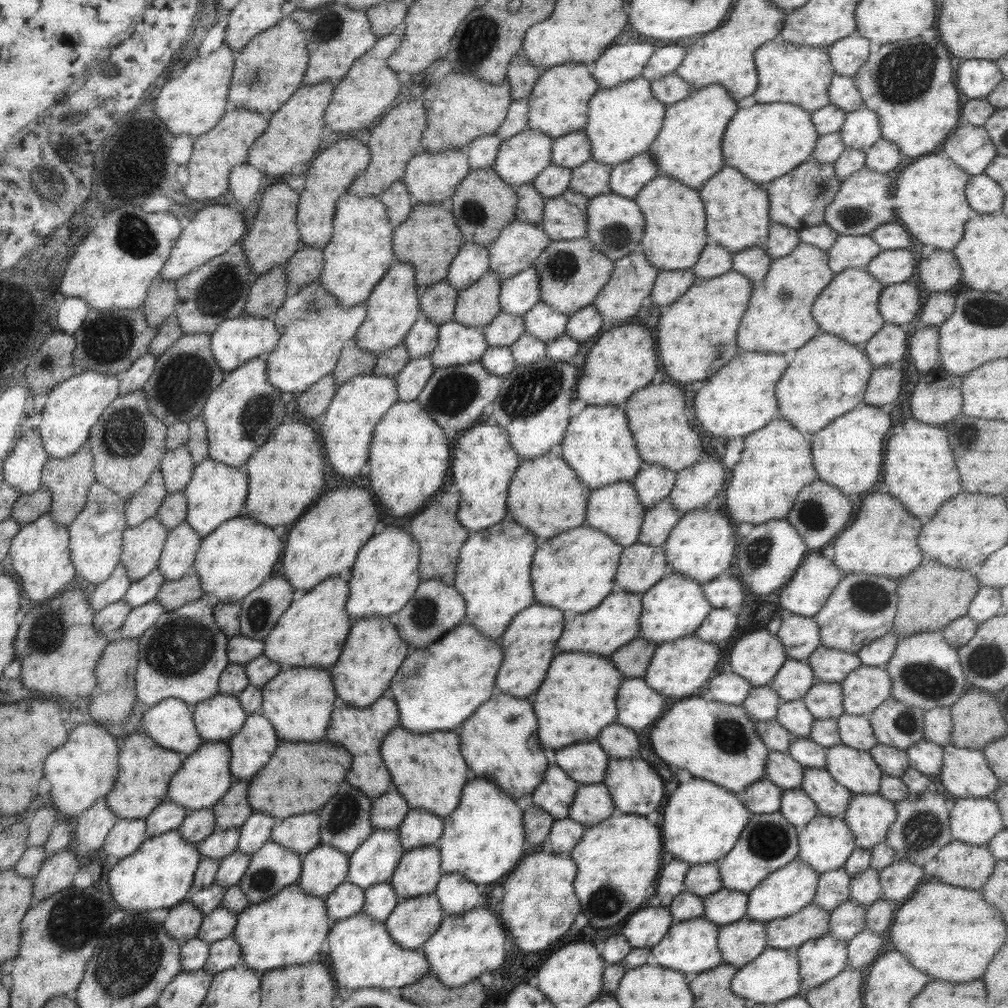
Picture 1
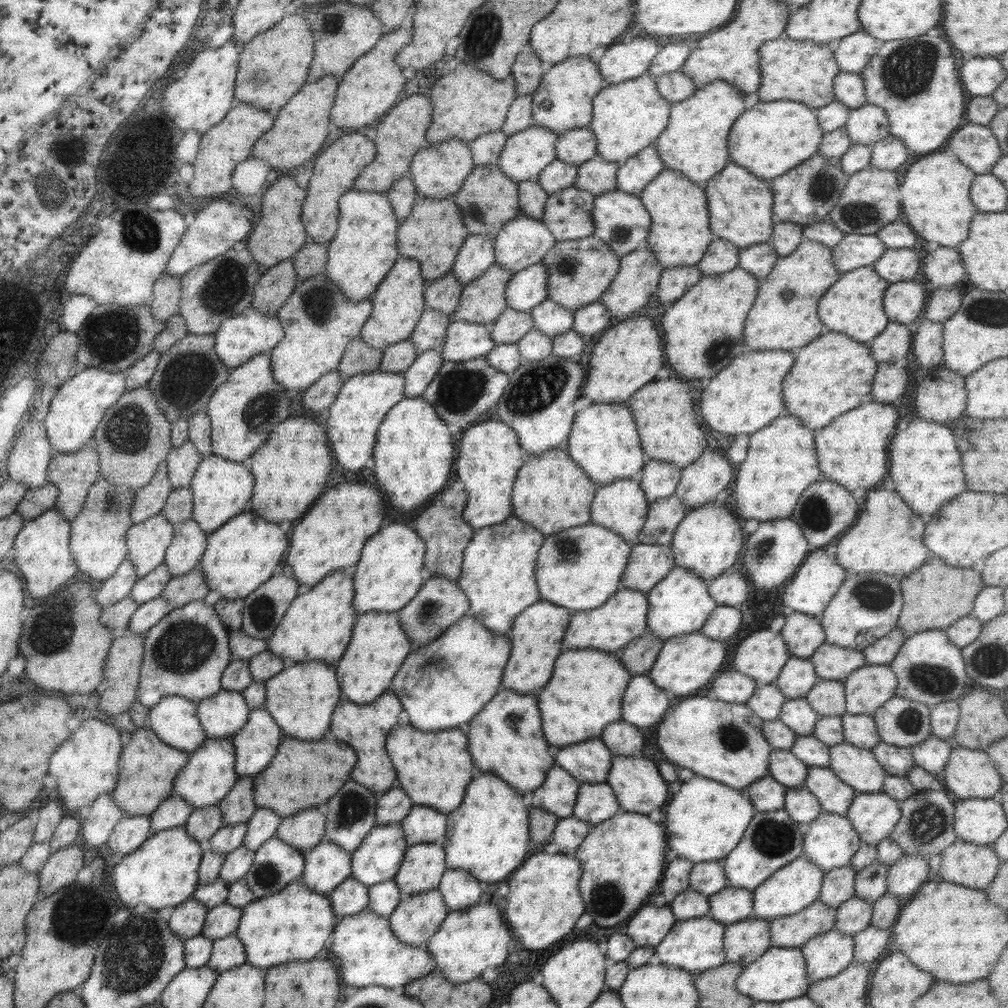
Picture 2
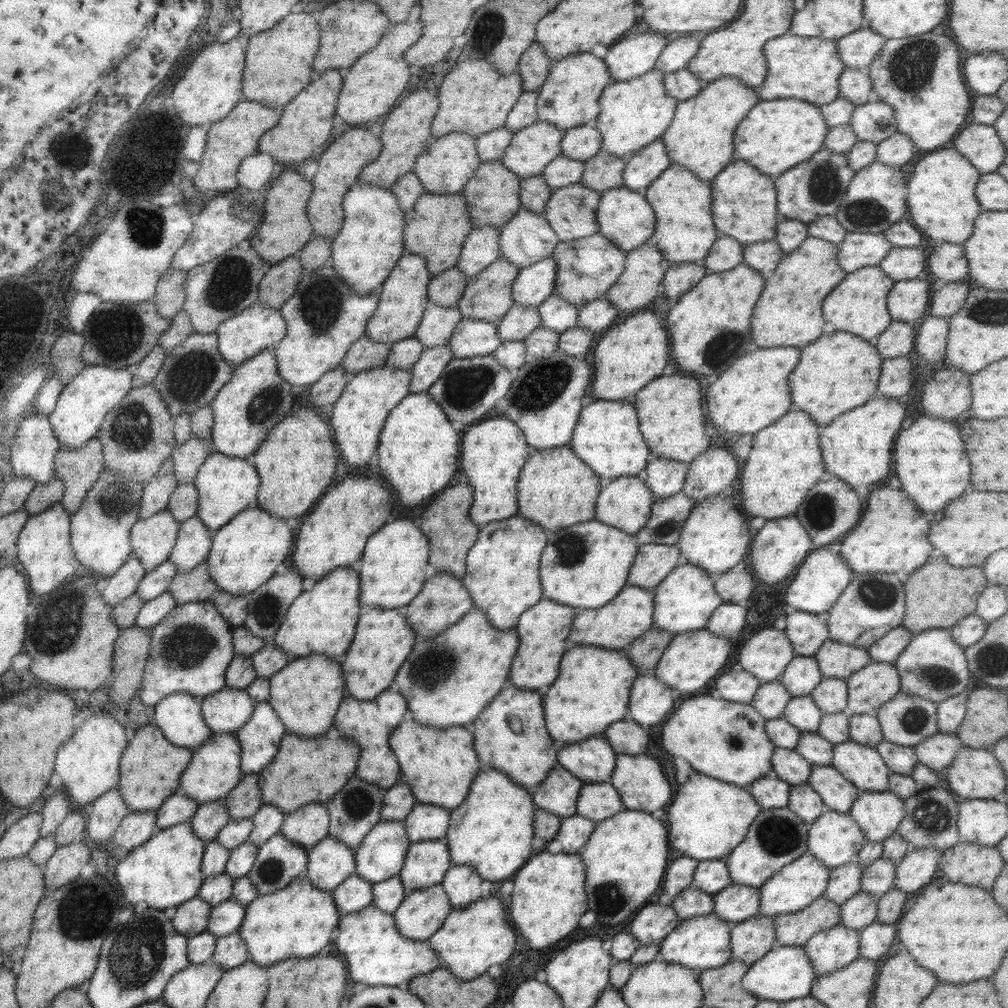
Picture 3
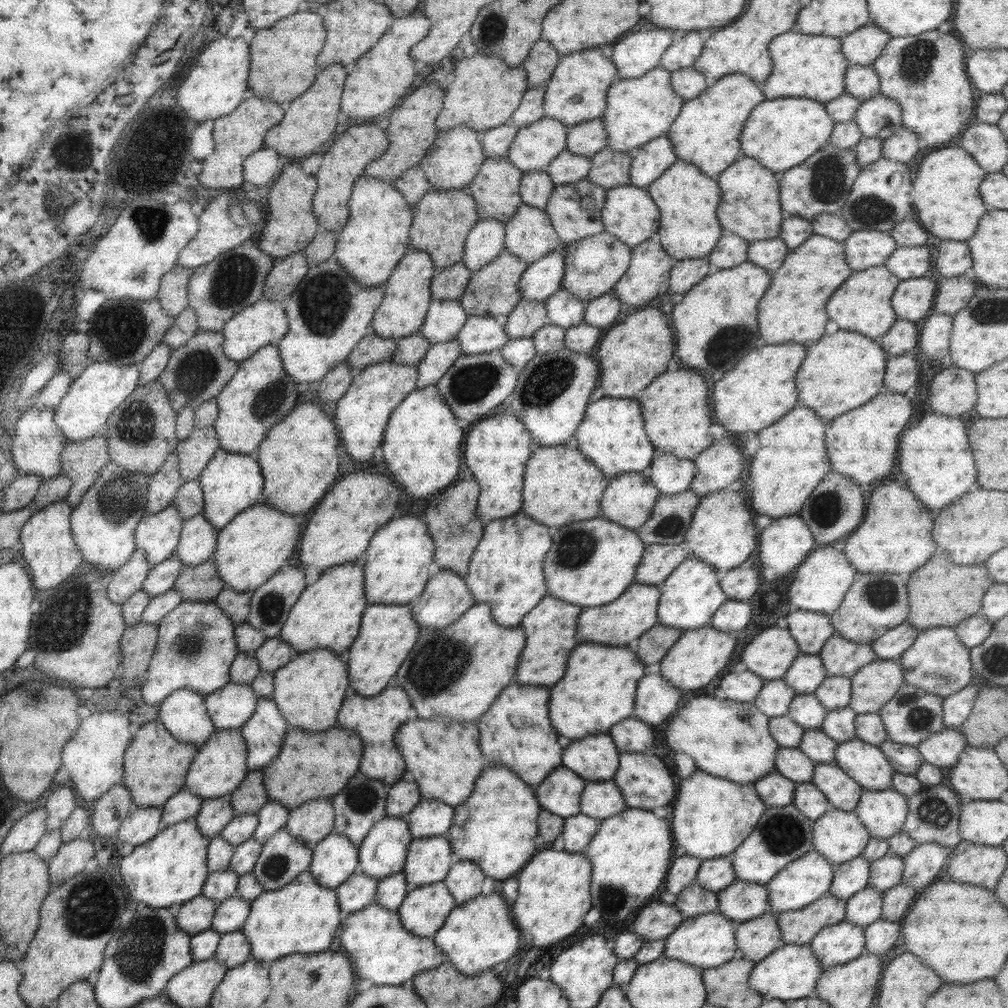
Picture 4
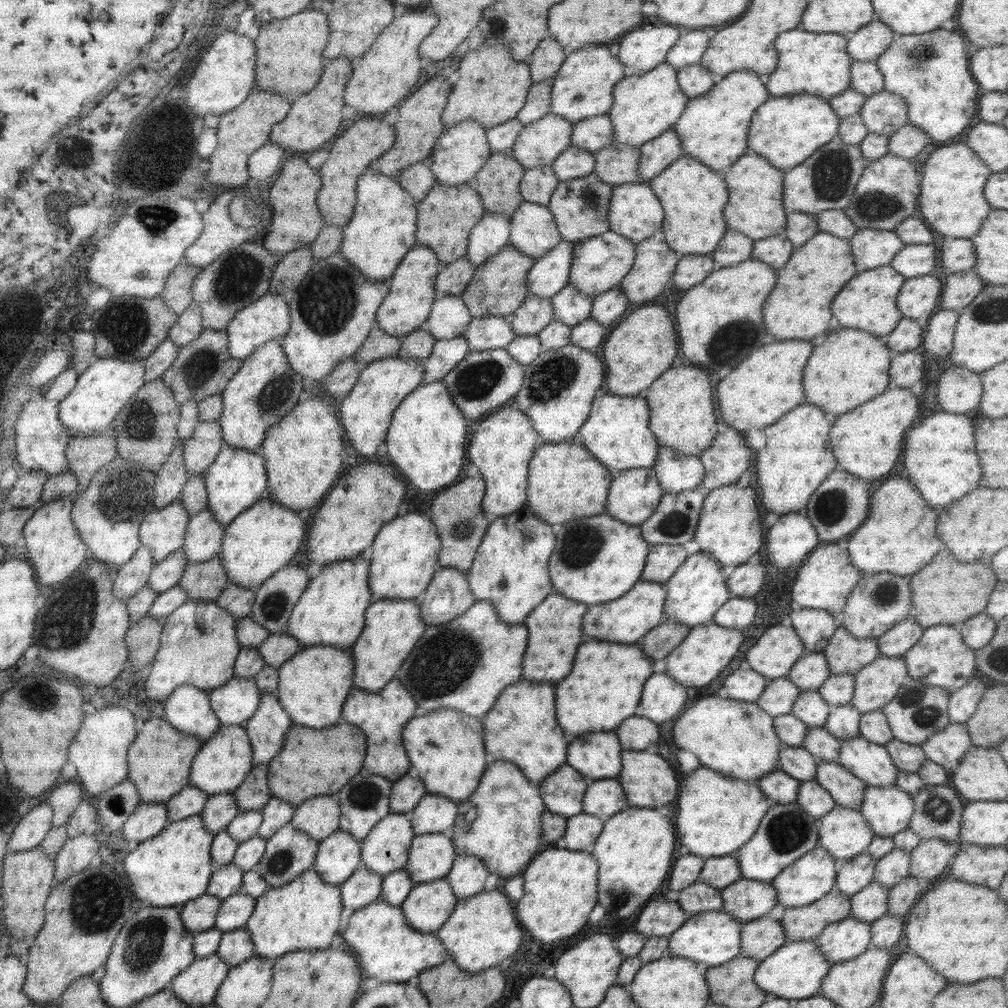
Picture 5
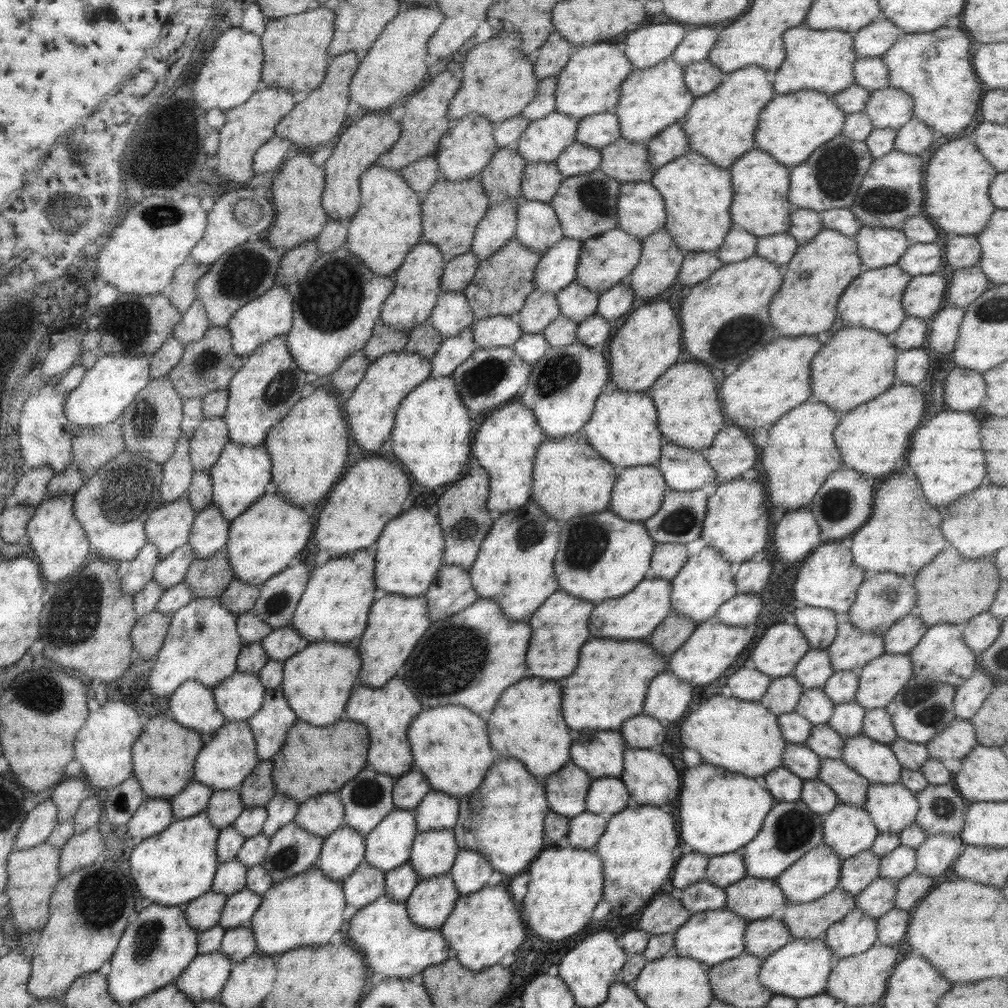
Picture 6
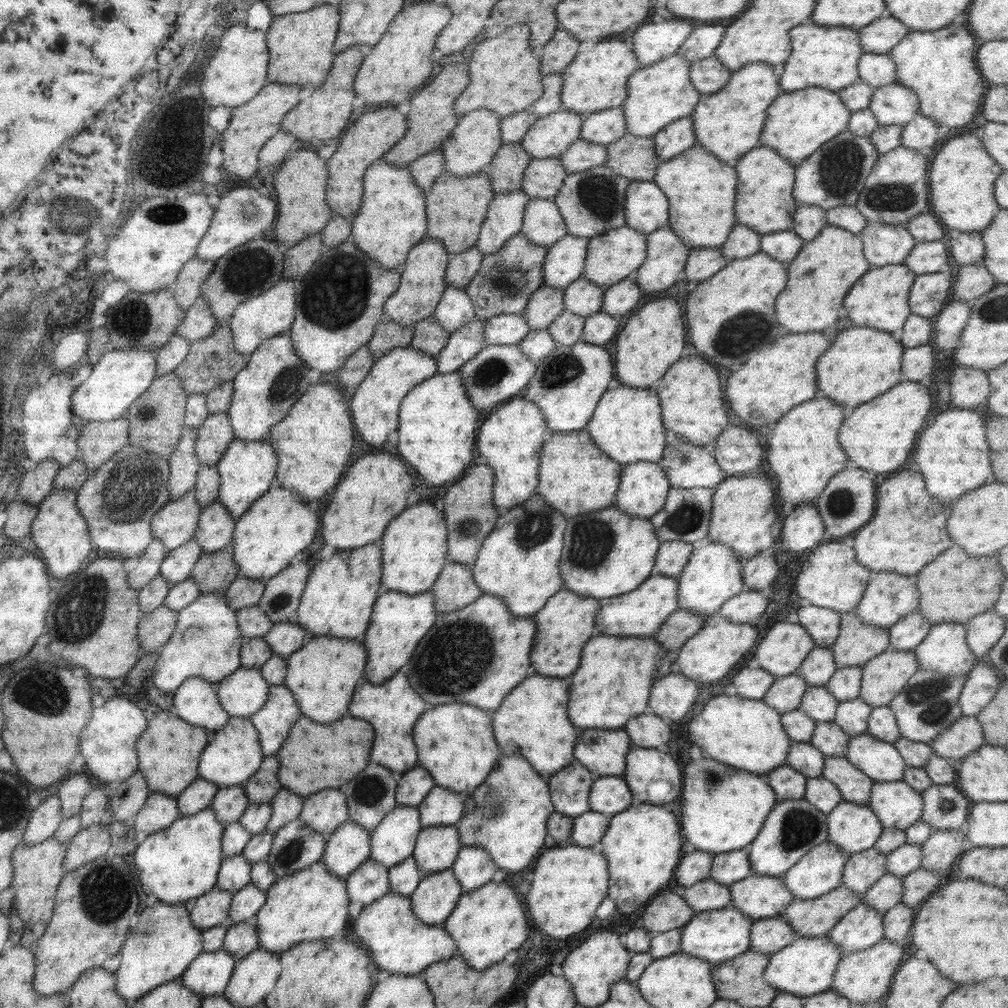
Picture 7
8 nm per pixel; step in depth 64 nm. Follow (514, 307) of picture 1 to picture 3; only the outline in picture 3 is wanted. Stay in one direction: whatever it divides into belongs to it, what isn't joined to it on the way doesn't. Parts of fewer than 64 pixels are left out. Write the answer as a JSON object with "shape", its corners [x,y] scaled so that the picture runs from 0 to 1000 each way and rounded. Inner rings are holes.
{"shape":[[[546,253],[515,267],[506,284],[509,303],[529,306],[541,298],[549,290],[551,267],[553,264]]]}

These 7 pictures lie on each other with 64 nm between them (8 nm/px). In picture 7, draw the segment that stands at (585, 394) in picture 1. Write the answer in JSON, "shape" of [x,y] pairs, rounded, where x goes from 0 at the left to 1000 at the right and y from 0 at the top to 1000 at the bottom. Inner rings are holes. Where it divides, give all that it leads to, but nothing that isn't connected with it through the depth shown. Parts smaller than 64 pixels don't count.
{"shape":[[[666,295],[642,300],[620,319],[610,335],[608,351],[609,380],[624,385],[647,385],[668,359],[672,359],[681,338],[676,308]]]}

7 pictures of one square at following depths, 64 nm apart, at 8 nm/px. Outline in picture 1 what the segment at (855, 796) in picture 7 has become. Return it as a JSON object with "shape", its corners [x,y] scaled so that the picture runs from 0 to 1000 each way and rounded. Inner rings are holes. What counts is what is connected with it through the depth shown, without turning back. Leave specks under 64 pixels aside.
{"shape":[[[817,762],[798,763],[792,782],[807,794],[813,809],[826,812],[836,812],[837,804],[845,790],[845,787],[830,778]]]}

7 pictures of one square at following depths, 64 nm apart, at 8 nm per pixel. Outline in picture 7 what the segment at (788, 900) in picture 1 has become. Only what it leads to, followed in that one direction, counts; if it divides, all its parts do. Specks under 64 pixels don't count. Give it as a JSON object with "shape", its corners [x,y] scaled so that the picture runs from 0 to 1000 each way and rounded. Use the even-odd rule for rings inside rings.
{"shape":[[[818,833],[801,843],[773,871],[787,892],[805,893],[834,877],[840,852],[838,845]]]}

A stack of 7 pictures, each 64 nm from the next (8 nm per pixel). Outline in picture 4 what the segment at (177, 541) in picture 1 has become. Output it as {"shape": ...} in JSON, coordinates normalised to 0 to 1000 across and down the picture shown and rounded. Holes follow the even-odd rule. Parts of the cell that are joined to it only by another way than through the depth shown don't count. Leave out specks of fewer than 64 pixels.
{"shape":[[[201,510],[183,515],[176,543],[171,548],[180,556],[181,563],[193,563],[209,554],[213,547],[215,524],[211,524]]]}

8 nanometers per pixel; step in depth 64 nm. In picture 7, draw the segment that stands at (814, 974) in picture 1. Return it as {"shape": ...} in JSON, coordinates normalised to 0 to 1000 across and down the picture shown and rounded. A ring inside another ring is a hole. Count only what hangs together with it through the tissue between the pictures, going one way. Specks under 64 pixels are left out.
{"shape":[[[853,894],[821,923],[818,930],[834,942],[834,947],[852,944],[874,934],[874,913],[875,908]]]}

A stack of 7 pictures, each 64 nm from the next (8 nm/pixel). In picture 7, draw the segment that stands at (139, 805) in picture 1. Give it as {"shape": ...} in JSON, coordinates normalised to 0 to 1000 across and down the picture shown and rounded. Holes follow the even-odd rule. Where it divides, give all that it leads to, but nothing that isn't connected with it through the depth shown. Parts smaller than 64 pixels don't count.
{"shape":[[[168,703],[157,705],[146,715],[142,726],[134,735],[134,750],[136,750],[136,766],[142,770],[148,786],[173,791],[184,784],[184,781],[195,772],[195,753],[207,735],[206,729],[205,724],[178,714],[168,706]]]}

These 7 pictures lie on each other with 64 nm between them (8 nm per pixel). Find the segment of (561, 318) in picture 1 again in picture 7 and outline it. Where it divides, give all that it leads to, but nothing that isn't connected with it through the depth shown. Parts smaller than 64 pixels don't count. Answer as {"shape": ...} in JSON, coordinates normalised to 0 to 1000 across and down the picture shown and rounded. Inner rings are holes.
{"shape":[[[575,274],[559,287],[559,309],[576,315],[586,313],[596,306],[598,288]]]}

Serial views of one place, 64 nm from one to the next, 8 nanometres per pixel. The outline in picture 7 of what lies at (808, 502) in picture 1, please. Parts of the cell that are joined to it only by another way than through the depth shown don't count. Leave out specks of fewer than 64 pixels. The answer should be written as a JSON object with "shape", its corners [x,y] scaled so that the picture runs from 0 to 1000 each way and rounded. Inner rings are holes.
{"shape":[[[844,458],[822,473],[816,487],[804,499],[811,504],[811,510],[818,522],[815,537],[838,532],[855,523],[866,510],[868,484],[866,472],[860,467],[849,464]]]}

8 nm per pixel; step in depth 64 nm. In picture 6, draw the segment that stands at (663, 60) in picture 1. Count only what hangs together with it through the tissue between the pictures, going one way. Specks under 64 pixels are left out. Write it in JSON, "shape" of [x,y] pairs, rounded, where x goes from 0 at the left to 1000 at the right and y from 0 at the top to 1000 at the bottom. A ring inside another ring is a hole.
{"shape":[[[708,26],[691,27],[688,30],[682,30],[672,47],[666,51],[663,56],[674,65],[680,65],[687,62],[693,62],[700,58],[705,46],[709,44],[712,29]]]}

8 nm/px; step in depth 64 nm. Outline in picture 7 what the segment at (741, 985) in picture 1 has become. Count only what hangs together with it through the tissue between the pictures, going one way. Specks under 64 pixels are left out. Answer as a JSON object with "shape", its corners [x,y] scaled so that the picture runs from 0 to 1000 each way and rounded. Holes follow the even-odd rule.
{"shape":[[[818,929],[812,931],[791,930],[781,938],[763,947],[758,958],[757,972],[773,985],[785,986],[795,991],[816,985],[824,978],[826,964],[834,951],[834,942]]]}

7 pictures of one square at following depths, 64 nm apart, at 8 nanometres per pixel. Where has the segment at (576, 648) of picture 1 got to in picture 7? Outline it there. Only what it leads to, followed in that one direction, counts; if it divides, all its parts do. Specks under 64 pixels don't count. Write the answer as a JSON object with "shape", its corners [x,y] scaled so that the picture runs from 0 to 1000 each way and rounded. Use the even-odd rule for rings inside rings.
{"shape":[[[662,571],[642,572],[626,587],[597,596],[590,608],[590,630],[622,632],[645,632],[656,618],[672,605],[672,575]]]}

